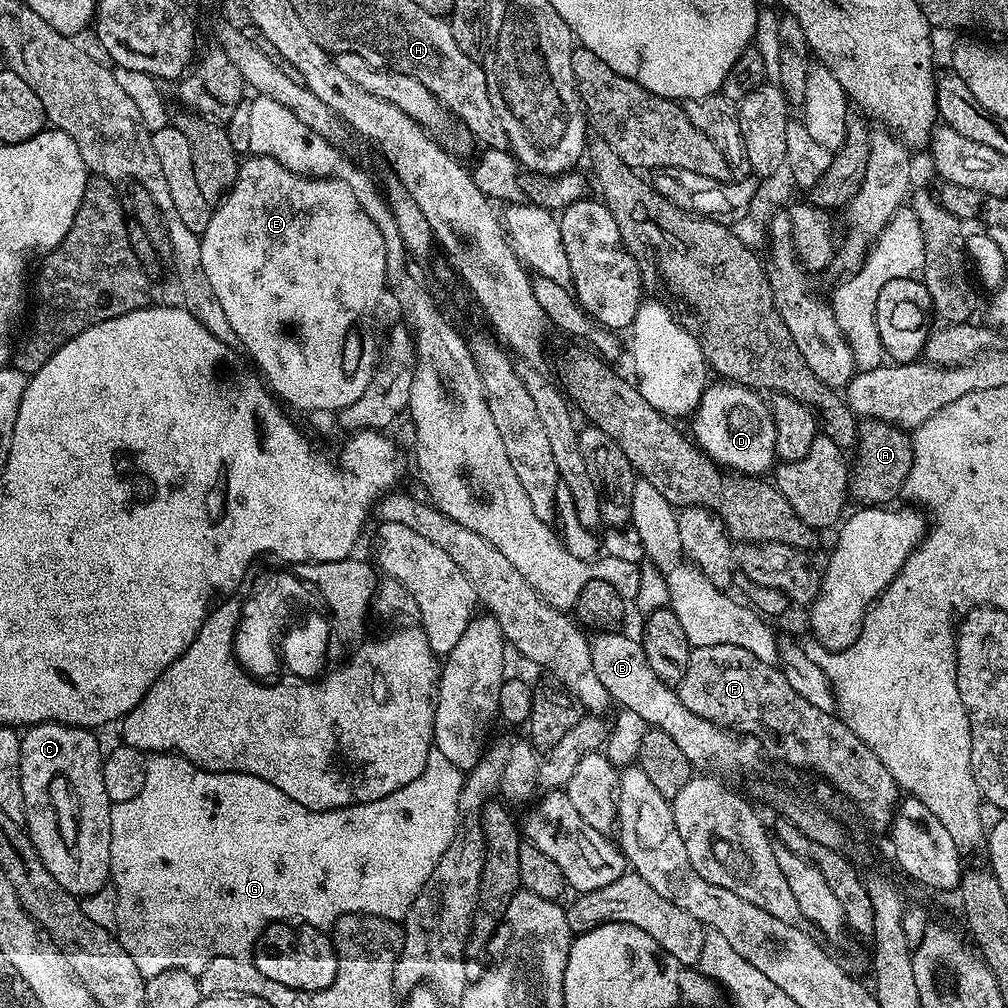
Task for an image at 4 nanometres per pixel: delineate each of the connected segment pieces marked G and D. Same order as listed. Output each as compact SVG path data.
M432 751L428 756L426 766L422 770L422 774L418 774L418 778L414 778L414 782L410 782L406 786L402 786L402 790L398 790L394 794L390 794L381 800L374 802L366 802L365 804L351 804L348 808L334 808L330 812L311 812L306 806L302 806L298 802L294 802L286 794L282 794L282 790L278 790L278 786L274 786L270 782L266 782L257 776L251 776L249 772L207 772L204 768L199 768L197 764L190 763L185 756L175 754L156 754L147 761L148 769L146 770L146 786L142 786L142 794L138 794L138 798L134 798L130 802L122 802L121 804L113 804L112 813L110 814L110 834L112 841L110 842L110 884L116 890L116 905L118 906L118 918L116 919L115 935L118 937L120 944L130 954L130 958L134 958L134 966L138 966L138 970L145 978L151 978L162 974L166 970L182 970L198 974L206 966L206 962L210 962L210 958L218 958L219 956L229 956L230 958L238 958L239 956L248 958L255 953L256 942L261 934L265 932L272 924L281 922L296 921L301 924L308 924L311 928L328 930L335 925L337 920L343 916L359 914L361 916L377 916L383 920L391 920L393 922L403 921L408 911L412 909L414 898L422 890L422 886L426 886L426 882L430 878L430 874L434 874L434 870L438 866L438 862L442 858L442 854L446 854L446 850L450 846L450 838L454 838L456 827L459 826L462 819L462 810L458 806L458 798L462 794L462 786L464 785L465 773L454 766L453 763L437 751Z
M712 382L707 385L690 420L696 447L729 473L757 478L771 473L778 457L776 427L769 403L755 388L731 382L716 383L720 384Z

